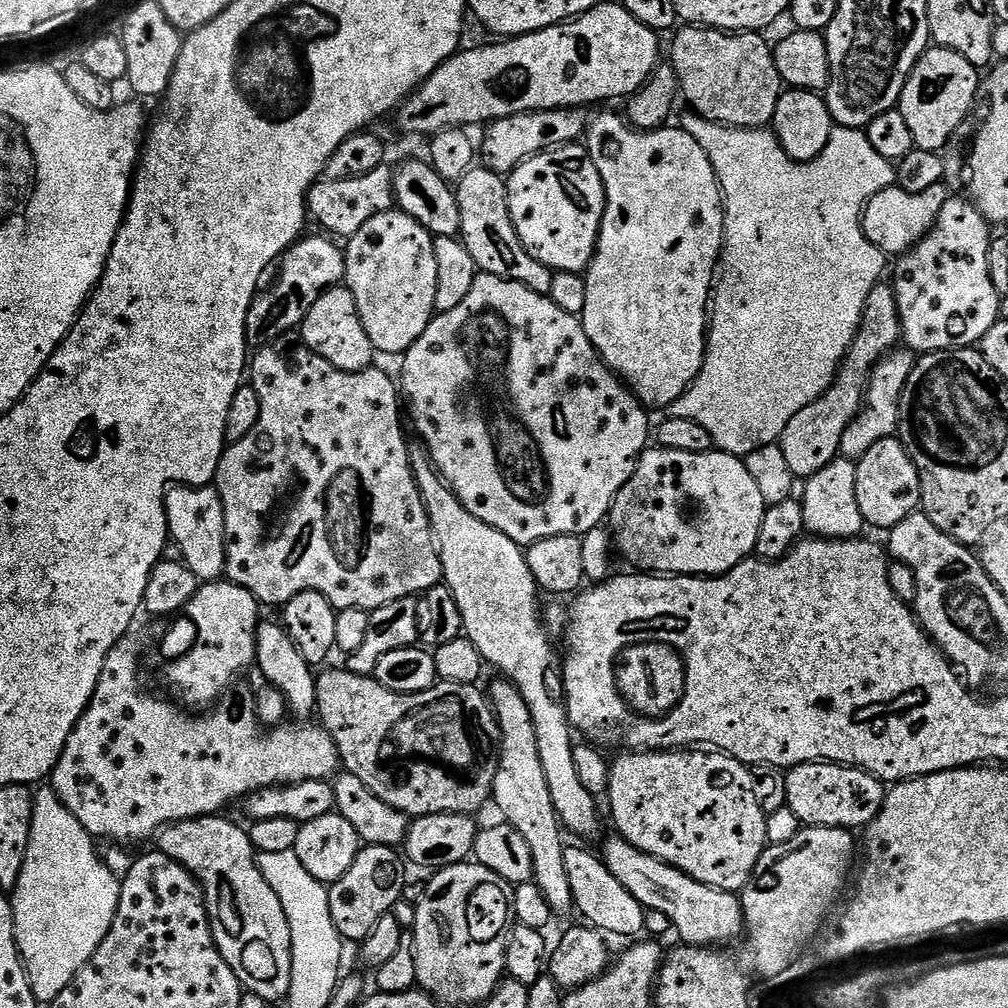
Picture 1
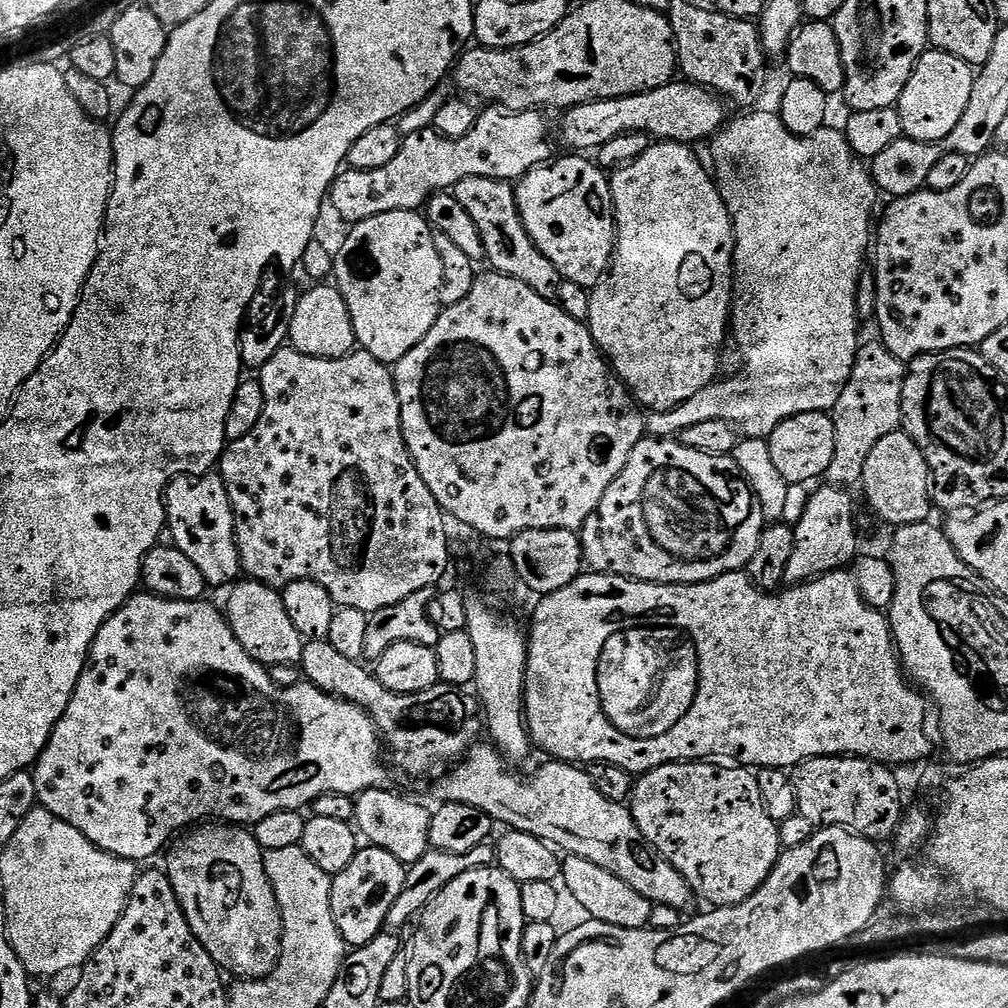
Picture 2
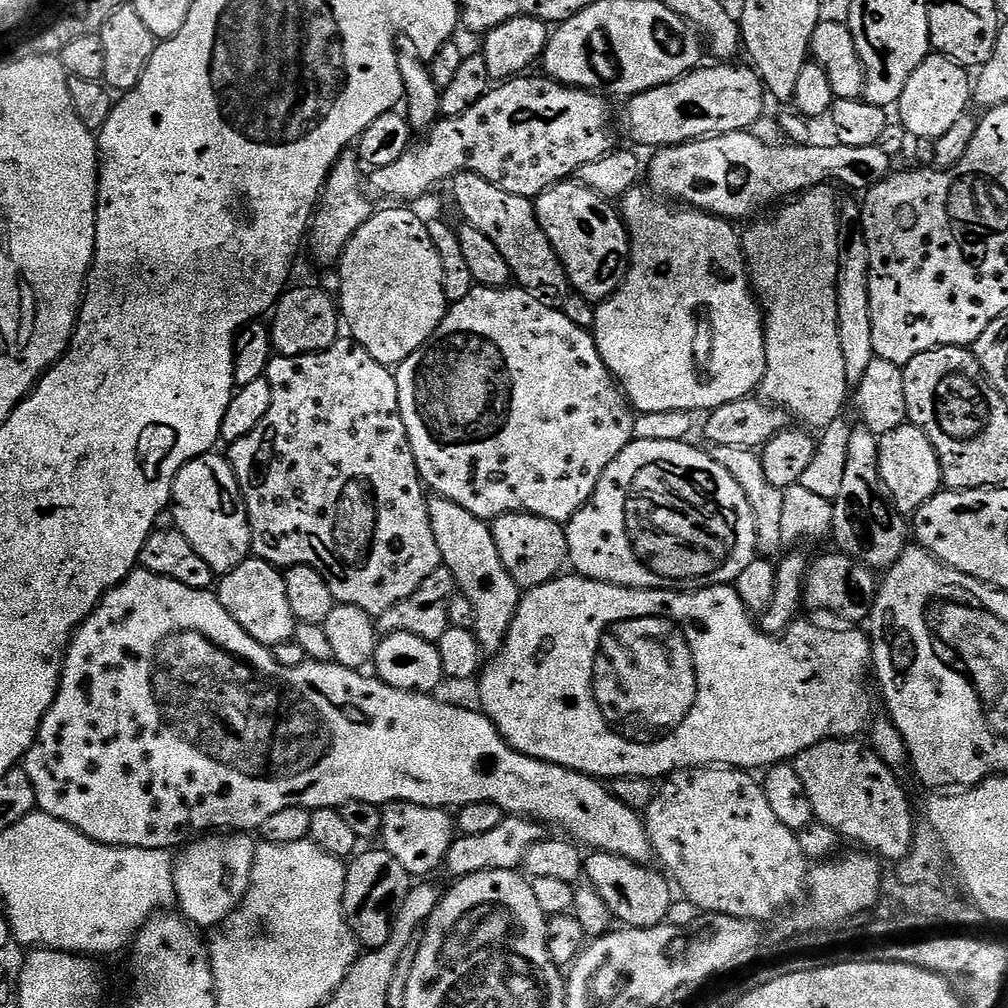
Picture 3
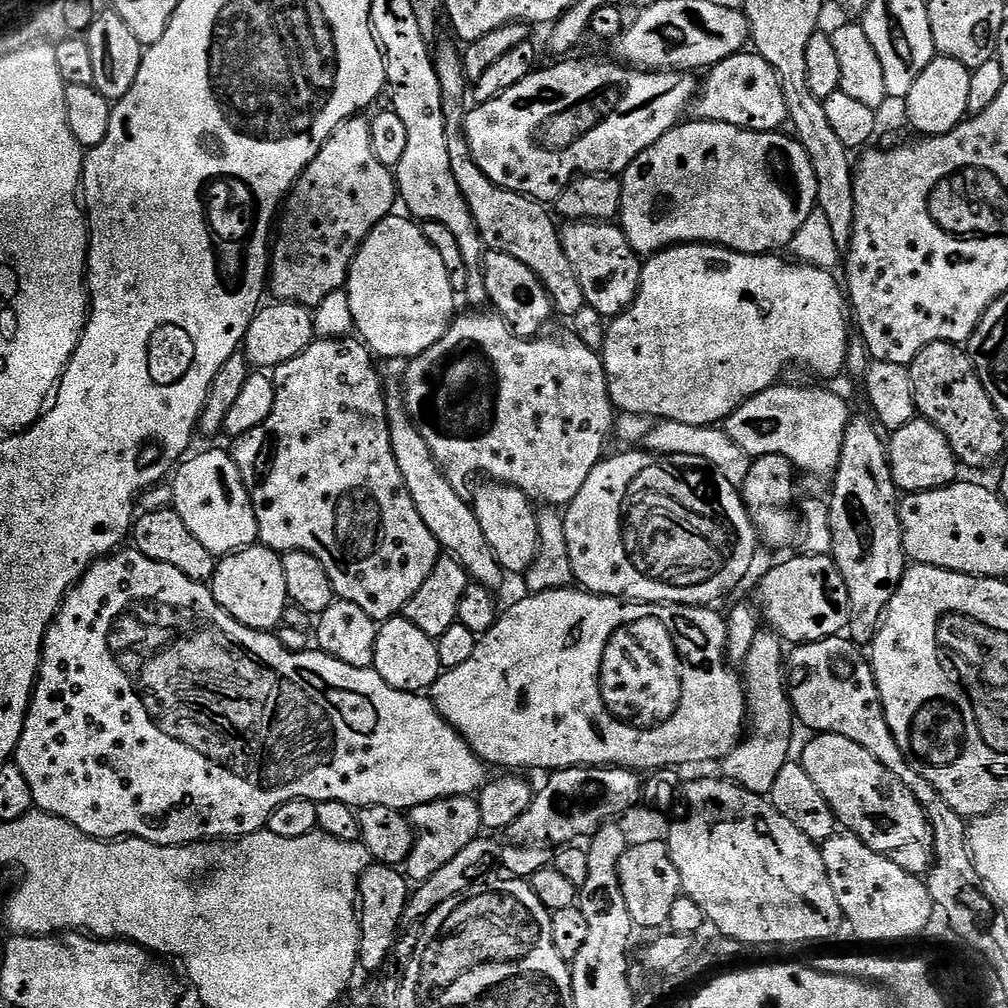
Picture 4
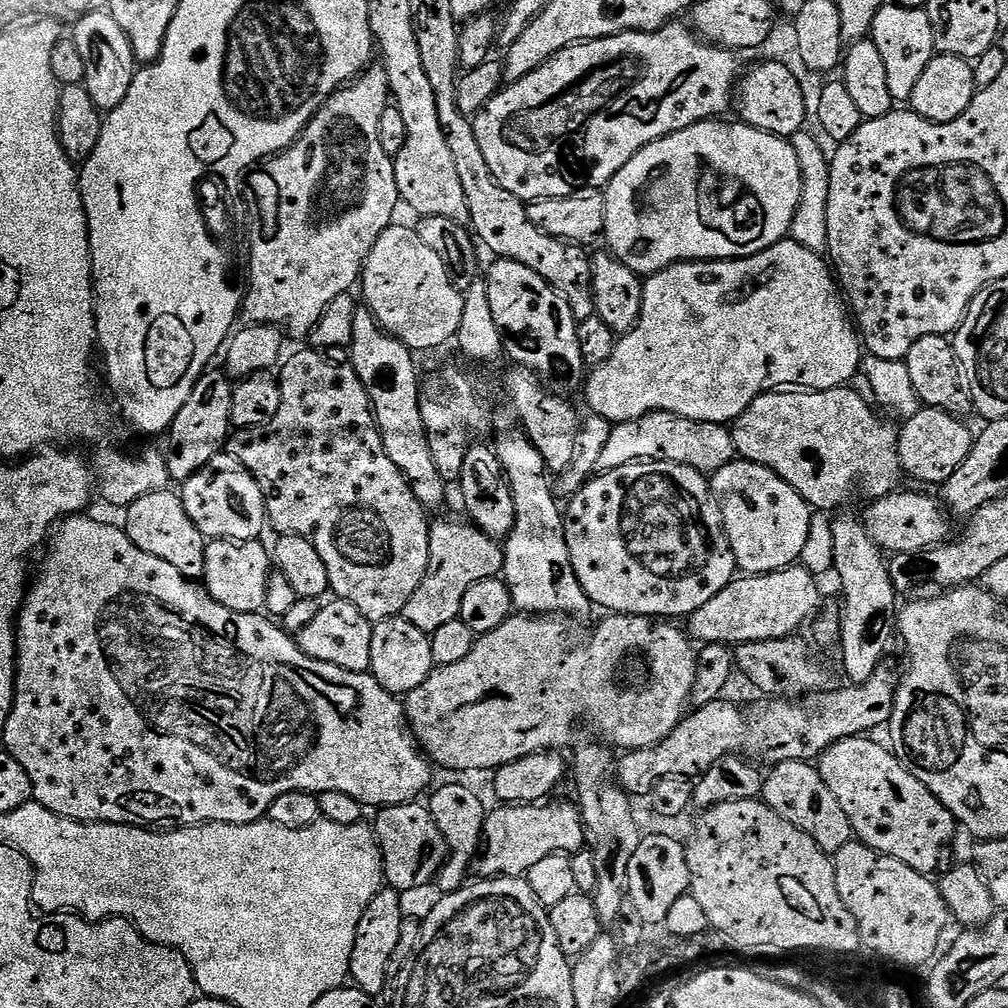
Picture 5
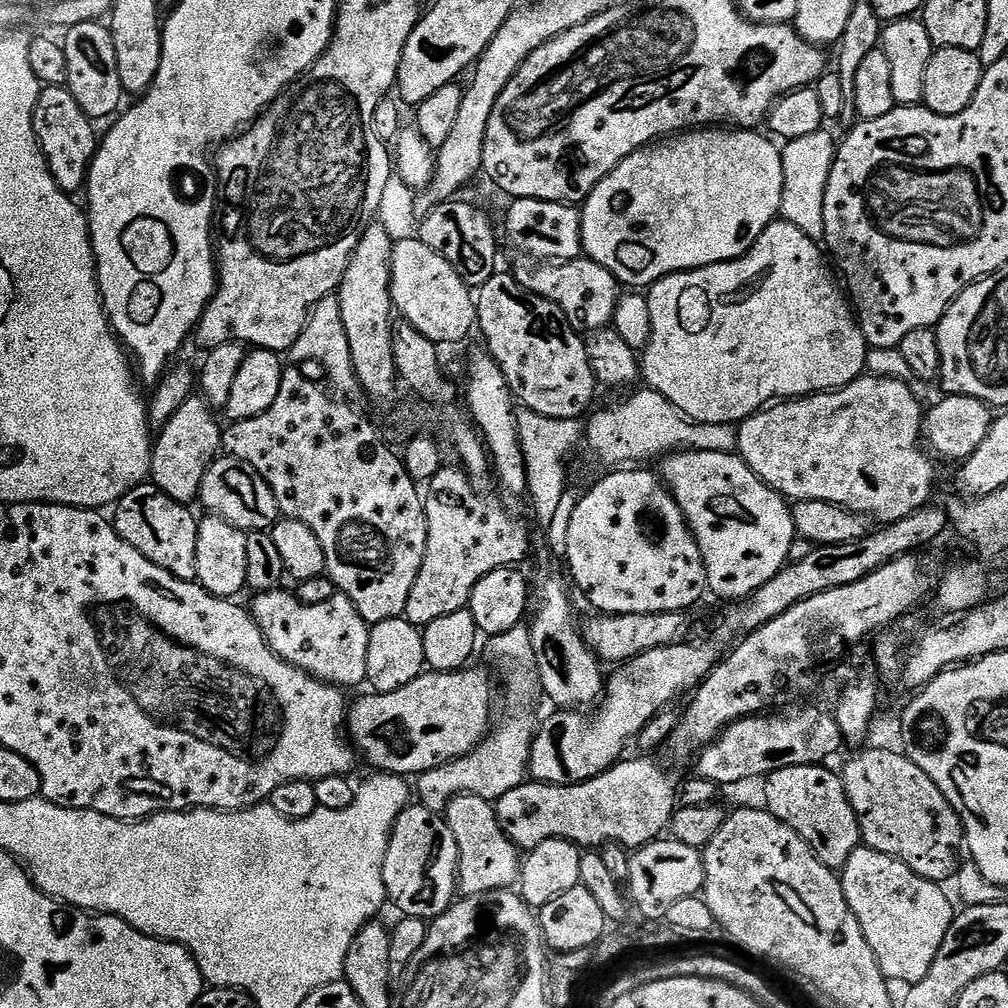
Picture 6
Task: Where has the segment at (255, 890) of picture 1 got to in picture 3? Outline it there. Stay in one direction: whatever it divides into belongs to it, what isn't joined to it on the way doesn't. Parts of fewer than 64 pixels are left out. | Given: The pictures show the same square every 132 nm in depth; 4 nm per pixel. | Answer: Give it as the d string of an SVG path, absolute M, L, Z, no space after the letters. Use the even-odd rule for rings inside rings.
M245 833L208 834L179 851L173 863L173 895L181 908L179 911L189 923L217 927L243 903L256 849L255 841L251 840Z

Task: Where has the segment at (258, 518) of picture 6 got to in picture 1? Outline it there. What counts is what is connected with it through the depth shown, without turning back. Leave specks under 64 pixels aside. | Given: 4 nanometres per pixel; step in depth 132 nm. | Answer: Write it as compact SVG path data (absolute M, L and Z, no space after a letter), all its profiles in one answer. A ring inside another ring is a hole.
M172 486L164 497L168 535L173 545L180 547L179 555L194 575L202 582L216 582L225 575L226 526L222 498L215 487Z

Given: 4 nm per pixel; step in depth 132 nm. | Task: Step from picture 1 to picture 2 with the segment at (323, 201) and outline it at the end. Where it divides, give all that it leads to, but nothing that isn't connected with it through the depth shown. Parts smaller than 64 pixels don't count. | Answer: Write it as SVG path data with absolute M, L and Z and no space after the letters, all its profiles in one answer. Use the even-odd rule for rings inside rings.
M488 106L477 115L474 130L464 134L462 138L451 140L437 134L435 128L425 126L421 132L412 132L403 137L398 154L386 166L378 166L378 170L341 171L330 193L330 208L333 208L348 226L360 224L366 218L374 218L387 212L415 212L427 205L428 199L437 192L455 189L462 178L490 178L505 182L518 182L530 170L549 163L553 159L552 144L547 140L548 124L543 120L539 111L517 112L509 114L499 106Z

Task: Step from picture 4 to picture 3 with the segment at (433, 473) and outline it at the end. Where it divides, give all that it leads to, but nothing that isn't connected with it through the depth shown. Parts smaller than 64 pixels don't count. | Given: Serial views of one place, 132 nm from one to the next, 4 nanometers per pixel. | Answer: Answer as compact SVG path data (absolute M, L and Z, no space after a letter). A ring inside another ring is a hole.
M443 498L429 499L428 513L430 530L434 530L434 542L438 542L438 554L443 567L454 574L459 595L470 598L470 606L474 606L474 631L480 647L485 653L495 654L504 644L514 622L522 590L514 578L510 578L510 570L502 566L498 546L494 546L494 534L485 521L470 514L470 510L462 510L458 502Z

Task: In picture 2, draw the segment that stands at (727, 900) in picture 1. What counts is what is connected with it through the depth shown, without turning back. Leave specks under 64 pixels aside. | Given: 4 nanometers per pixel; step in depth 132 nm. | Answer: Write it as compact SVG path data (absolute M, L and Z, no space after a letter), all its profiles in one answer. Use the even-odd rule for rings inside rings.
M480 742L469 750L462 762L457 763L447 773L448 780L440 784L439 799L449 804L474 806L487 816L491 816L497 825L505 824L503 826L505 829L537 836L561 853L586 858L586 862L594 862L594 866L610 870L614 878L622 878L626 886L634 886L634 890L638 890L638 894L642 894L642 898L646 898L651 904L674 906L674 910L682 914L687 913L687 908L691 906L692 900L694 901L694 893L688 885L687 878L678 874L672 863L645 838L642 830L638 830L631 807L610 802L610 798L603 796L598 786L594 786L594 782L583 767L567 762L548 763L552 764L538 769L533 776L524 776L519 780L511 772L513 769L501 756L499 748L488 742Z

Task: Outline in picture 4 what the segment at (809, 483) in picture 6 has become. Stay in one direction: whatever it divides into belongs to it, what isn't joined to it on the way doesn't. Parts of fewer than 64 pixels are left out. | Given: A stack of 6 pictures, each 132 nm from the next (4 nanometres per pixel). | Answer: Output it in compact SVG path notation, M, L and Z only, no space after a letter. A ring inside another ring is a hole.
M777 383L764 392L750 398L726 421L726 431L747 456L781 456L792 463L793 469L809 472L812 478L831 477L835 473L842 454L842 438L846 434L846 426L850 419L849 401L845 397L834 394L824 388L795 388L792 384Z

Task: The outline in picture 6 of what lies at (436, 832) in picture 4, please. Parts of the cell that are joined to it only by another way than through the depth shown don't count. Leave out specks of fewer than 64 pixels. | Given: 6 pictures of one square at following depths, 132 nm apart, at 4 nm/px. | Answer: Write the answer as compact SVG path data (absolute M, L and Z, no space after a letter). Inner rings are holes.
M468 795L456 796L442 815L448 821L450 834L454 834L454 842L458 842L456 882L461 897L503 892L519 881L522 852L505 834L504 825L498 822L493 801Z

